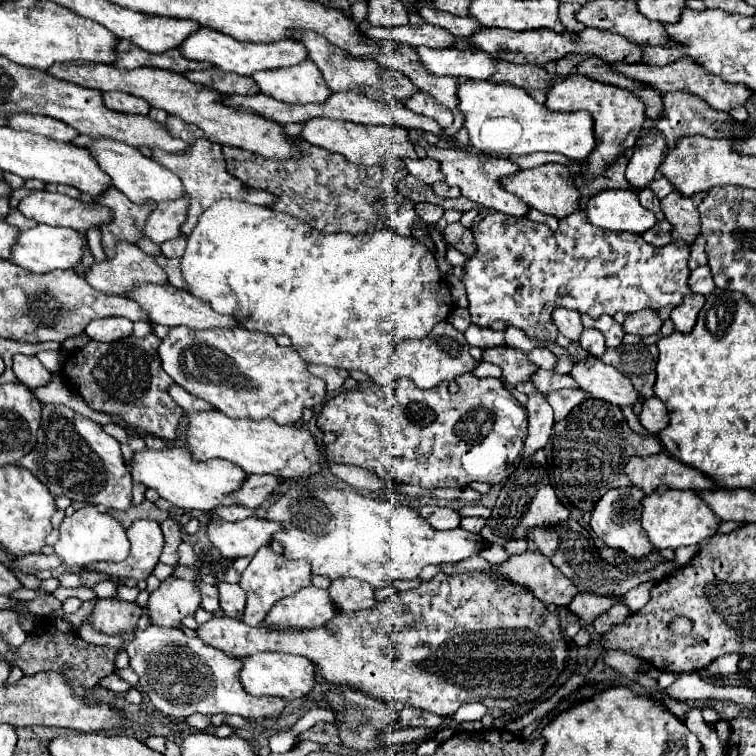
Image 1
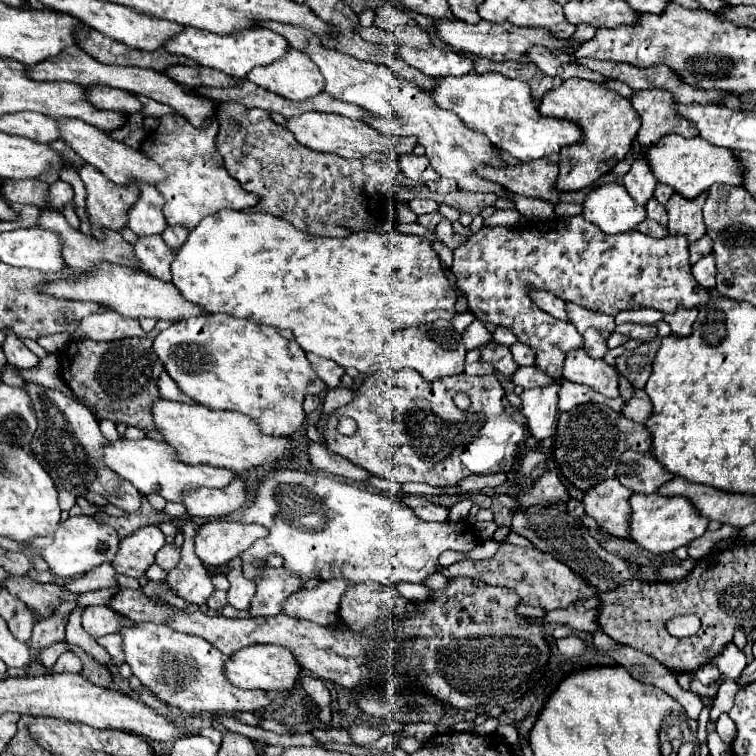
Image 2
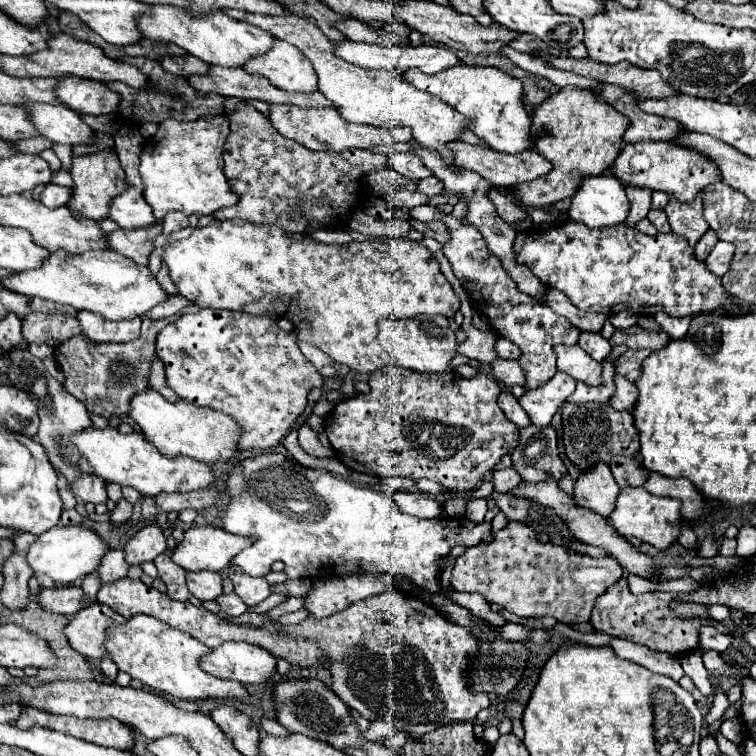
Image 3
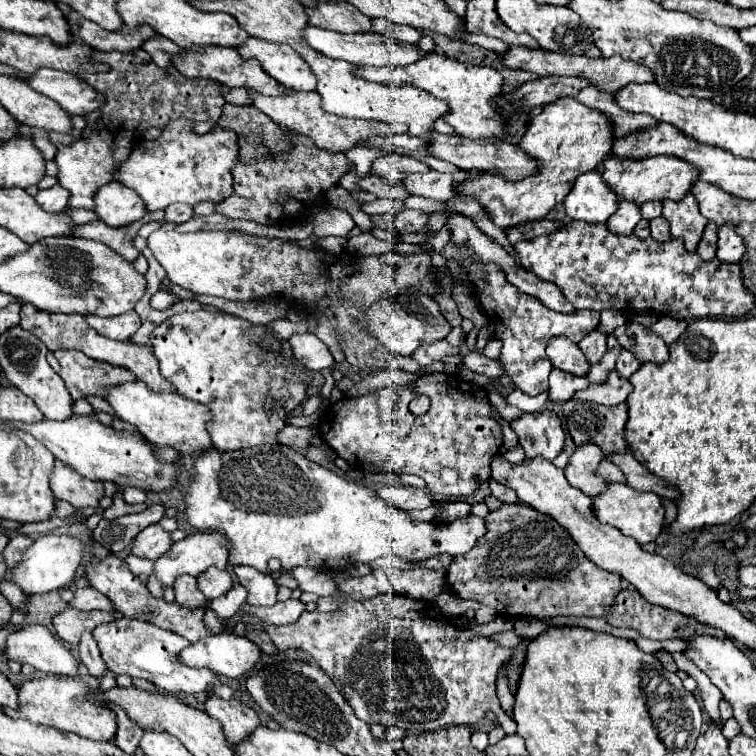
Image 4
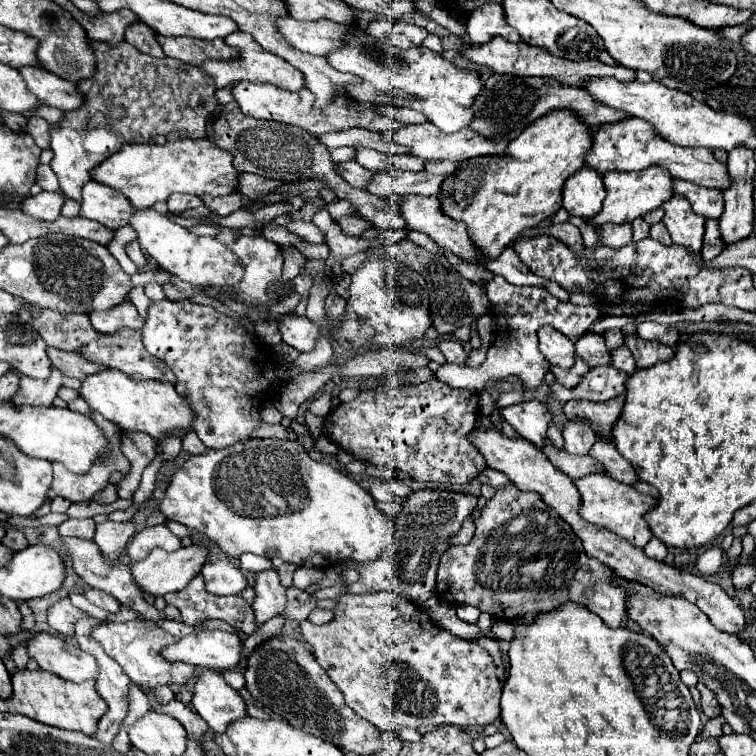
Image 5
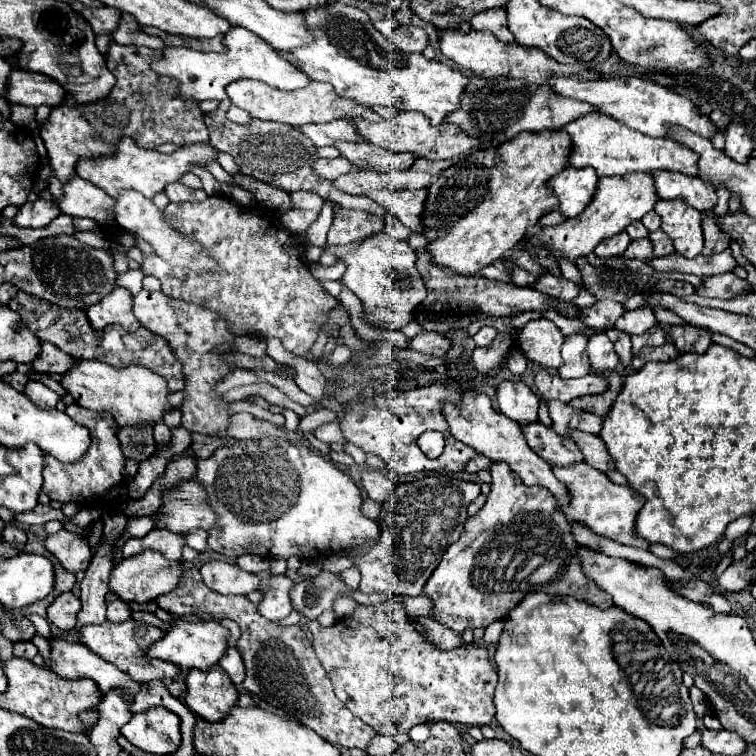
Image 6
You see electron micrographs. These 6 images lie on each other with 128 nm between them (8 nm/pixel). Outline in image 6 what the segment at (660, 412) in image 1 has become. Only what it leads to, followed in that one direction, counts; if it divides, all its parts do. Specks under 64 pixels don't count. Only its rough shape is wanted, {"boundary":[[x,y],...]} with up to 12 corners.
{"boundary":[[544,368],[534,386],[546,400],[570,402],[600,394],[606,382],[594,374],[564,380]]}

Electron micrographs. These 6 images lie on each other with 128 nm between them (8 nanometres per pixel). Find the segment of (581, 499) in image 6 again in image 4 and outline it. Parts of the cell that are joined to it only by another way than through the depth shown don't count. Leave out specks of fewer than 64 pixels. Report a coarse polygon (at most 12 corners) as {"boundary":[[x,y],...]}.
{"boundary":[[608,482],[592,498],[600,522],[638,544],[662,532],[658,494]]}

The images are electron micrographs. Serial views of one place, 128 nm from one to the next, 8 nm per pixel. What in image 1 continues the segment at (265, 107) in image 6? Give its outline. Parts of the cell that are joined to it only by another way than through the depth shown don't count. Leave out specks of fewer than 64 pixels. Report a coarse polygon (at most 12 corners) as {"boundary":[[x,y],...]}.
{"boundary":[[334,118],[302,138],[360,166],[416,156],[408,130]]}

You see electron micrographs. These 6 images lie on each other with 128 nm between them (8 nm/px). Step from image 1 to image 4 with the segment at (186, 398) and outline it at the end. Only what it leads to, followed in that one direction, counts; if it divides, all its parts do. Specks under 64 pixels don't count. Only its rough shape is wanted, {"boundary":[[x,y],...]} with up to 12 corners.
{"boundary":[[24,304],[20,326],[52,352],[130,370],[154,392],[174,392],[150,346],[98,336],[80,314]]}

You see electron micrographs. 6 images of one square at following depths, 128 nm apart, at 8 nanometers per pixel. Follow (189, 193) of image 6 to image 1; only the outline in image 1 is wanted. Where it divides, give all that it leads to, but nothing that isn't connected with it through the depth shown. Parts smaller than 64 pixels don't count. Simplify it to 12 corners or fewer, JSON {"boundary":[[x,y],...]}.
{"boundary":[[184,234],[160,246],[168,258],[180,258],[186,248]]}

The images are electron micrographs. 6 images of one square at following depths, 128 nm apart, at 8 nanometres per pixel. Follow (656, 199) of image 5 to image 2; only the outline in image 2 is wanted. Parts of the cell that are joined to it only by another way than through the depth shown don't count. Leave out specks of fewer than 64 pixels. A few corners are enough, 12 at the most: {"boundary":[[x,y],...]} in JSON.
{"boundary":[[696,136],[644,150],[656,180],[684,198],[740,184],[732,150]]}

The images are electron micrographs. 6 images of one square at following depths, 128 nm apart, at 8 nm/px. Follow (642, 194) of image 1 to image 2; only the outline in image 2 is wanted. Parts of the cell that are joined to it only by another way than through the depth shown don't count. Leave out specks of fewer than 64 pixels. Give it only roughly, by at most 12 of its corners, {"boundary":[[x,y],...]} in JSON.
{"boundary":[[656,198],[646,204],[646,214],[666,228],[668,214]]}

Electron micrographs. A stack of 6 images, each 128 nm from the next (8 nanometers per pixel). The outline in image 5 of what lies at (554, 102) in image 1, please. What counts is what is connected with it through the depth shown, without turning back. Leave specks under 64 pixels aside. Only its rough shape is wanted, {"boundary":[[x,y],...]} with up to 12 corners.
{"boundary":[[550,112],[460,162],[442,212],[494,260],[560,210],[588,128]]}

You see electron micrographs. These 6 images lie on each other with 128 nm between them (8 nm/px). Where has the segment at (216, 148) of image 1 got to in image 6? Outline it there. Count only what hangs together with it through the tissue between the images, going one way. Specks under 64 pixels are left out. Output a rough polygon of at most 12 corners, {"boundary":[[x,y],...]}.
{"boundary":[[122,138],[112,156],[84,158],[76,174],[108,192],[146,198],[214,160],[210,144],[172,154]]}

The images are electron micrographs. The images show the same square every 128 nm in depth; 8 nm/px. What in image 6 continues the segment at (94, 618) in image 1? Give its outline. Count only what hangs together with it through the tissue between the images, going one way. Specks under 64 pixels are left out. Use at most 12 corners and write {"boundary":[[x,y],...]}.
{"boundary":[[64,592],[48,606],[60,630],[76,626],[80,600]]}

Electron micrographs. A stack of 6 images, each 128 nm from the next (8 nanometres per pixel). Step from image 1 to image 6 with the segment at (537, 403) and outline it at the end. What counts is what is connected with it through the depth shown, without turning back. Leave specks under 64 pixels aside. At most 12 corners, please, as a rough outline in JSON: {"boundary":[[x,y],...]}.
{"boundary":[[570,334],[562,344],[560,378],[592,372],[588,336]]}

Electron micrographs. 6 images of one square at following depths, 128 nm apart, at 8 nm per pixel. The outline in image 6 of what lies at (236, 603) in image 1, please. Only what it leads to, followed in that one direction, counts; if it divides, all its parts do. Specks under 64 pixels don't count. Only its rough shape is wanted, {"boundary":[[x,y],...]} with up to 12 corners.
{"boundary":[[272,576],[258,610],[278,622],[292,612],[286,576]]}

